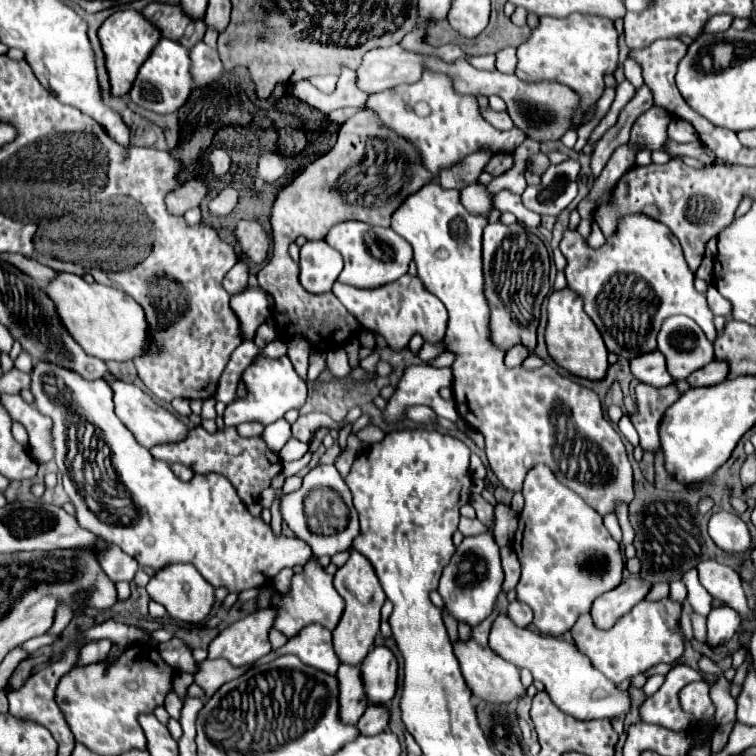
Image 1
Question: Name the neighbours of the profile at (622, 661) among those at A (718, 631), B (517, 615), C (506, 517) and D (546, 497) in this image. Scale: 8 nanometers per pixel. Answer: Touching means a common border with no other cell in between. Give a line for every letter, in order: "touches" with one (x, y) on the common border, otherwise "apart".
A: apart
B: apart
C: apart
D: touches (577, 619)

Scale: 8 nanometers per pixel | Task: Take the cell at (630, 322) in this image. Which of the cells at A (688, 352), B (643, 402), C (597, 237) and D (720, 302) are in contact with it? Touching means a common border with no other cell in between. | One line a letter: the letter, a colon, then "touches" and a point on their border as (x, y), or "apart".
A: touches (687, 317)
B: apart
C: touches (596, 247)
D: touches (708, 305)

